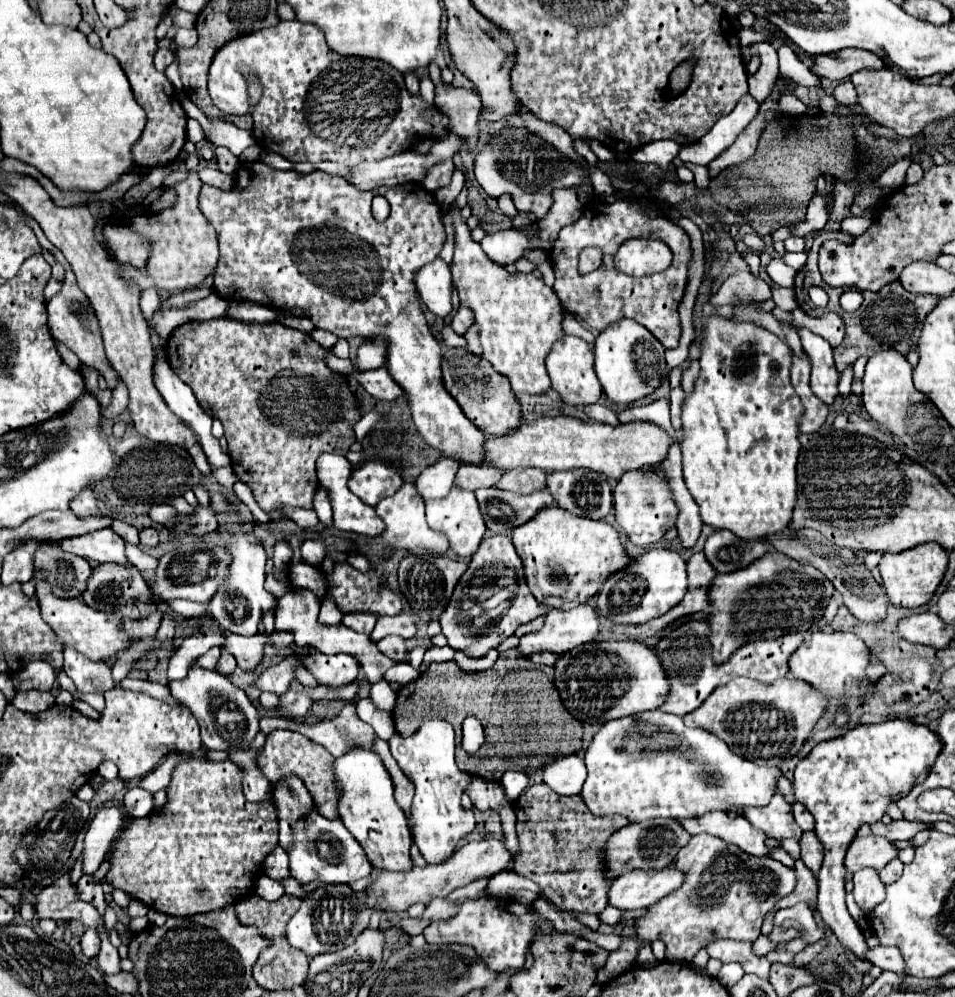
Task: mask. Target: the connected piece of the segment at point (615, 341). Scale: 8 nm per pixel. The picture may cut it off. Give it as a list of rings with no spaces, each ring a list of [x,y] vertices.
[[[622,319],[618,323],[612,323],[610,327],[606,327],[594,341],[594,371],[598,375],[598,381],[608,397],[608,401],[616,403],[616,405],[630,405],[646,395],[652,395],[656,391],[656,387],[660,385],[660,377],[654,375],[652,379],[642,379],[638,369],[636,369],[636,361],[634,361],[634,353],[632,347],[634,343],[652,343],[654,349],[660,353],[664,353],[664,347],[658,343],[658,339],[640,323],[632,321],[632,319]]]

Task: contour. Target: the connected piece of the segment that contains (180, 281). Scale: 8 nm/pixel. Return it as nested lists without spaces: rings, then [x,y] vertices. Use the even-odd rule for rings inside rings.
[[[188,171],[188,177],[174,185],[176,201],[172,207],[156,211],[156,213],[136,213],[134,217],[126,219],[126,225],[148,237],[150,241],[150,257],[146,261],[144,269],[136,269],[132,265],[120,263],[120,275],[130,285],[136,285],[140,291],[146,291],[150,287],[156,287],[158,291],[172,293],[172,291],[188,291],[214,273],[218,263],[218,241],[212,225],[206,221],[206,217],[198,209],[198,193],[200,193],[202,181],[198,177],[198,171]]]

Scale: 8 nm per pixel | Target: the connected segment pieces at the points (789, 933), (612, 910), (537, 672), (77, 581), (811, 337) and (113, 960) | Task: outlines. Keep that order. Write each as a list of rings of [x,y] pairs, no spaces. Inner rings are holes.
[[[775,927],[774,930],[769,934],[769,939],[776,943],[790,941],[790,939],[797,937],[800,937],[800,931],[792,927],[787,930],[780,927]]]
[[[608,905],[606,909],[598,915],[598,918],[603,923],[614,925],[619,922],[623,915],[624,911],[619,910],[611,905]]]
[[[518,647],[502,653],[494,667],[486,671],[464,671],[456,661],[432,663],[414,683],[404,685],[398,691],[392,717],[396,733],[402,737],[416,733],[426,719],[448,721],[456,729],[458,767],[486,781],[500,781],[502,773],[508,769],[530,773],[582,749],[580,721],[578,731],[512,731],[512,723],[526,727],[530,723],[562,725],[574,721],[554,687],[554,669],[534,665],[528,657],[518,653]],[[466,717],[480,719],[486,735],[484,745],[474,755],[468,755],[460,745],[460,729]]]
[[[44,543],[34,553],[34,569],[48,577],[52,593],[58,597],[80,597],[86,589],[86,579],[92,567],[86,559],[72,553],[64,553],[60,543]]]
[[[800,329],[798,335],[802,339],[804,353],[808,355],[810,363],[812,363],[810,387],[816,397],[820,397],[826,405],[830,405],[838,395],[838,379],[840,379],[840,375],[834,367],[832,347],[828,345],[828,341],[824,341],[820,335],[816,335],[808,329]]]
[[[106,931],[100,935],[100,939],[102,939],[102,951],[100,951],[98,957],[96,957],[98,967],[100,967],[106,975],[120,973],[120,957],[118,957],[118,949],[110,945]]]

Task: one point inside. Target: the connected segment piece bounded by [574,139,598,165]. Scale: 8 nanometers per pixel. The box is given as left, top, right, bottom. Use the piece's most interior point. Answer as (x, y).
(581, 146)

